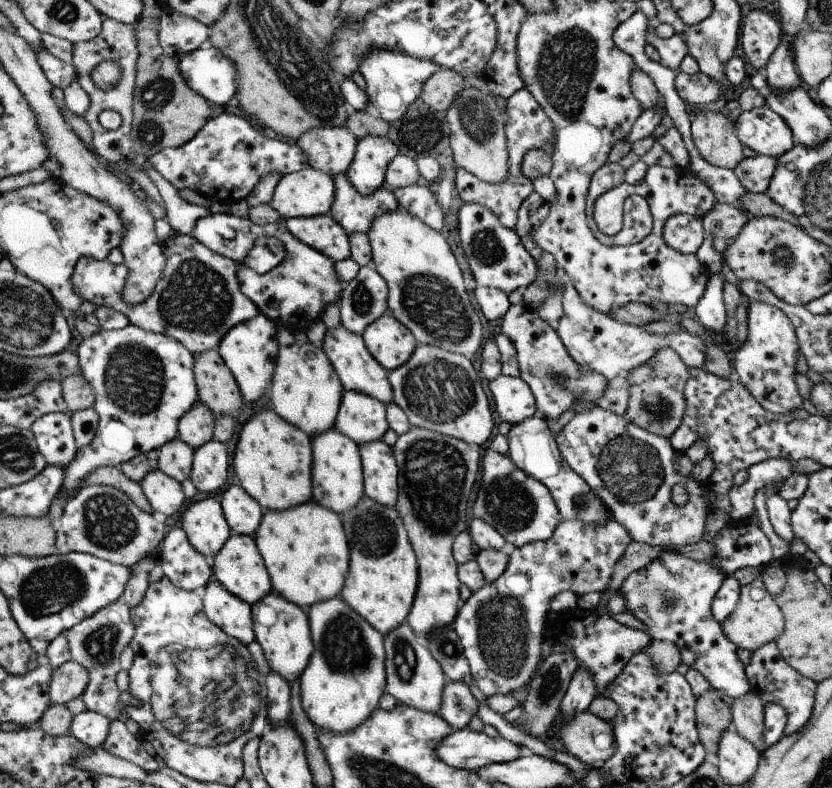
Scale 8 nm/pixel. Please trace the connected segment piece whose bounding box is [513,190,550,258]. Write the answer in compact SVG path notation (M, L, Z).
M534 190L528 200L521 206L517 225L513 228L521 237L526 250L529 250L530 254L534 255L534 258L539 257L543 250L539 244L534 242L532 232L548 216L549 208L549 202L546 202Z

